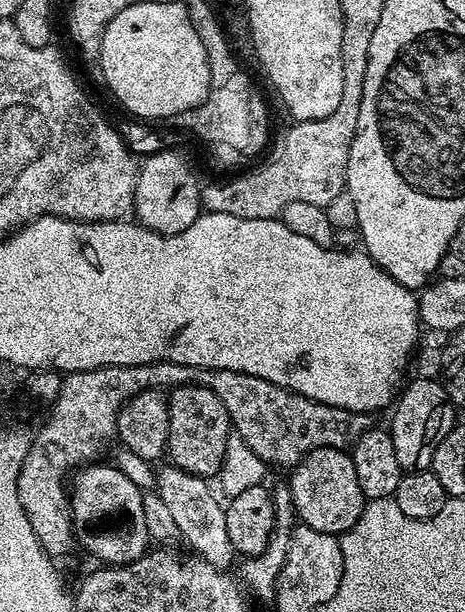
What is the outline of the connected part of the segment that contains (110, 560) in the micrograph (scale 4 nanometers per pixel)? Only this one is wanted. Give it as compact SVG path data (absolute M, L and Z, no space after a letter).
M88 464L76 469L73 474L73 489L69 497L77 542L93 557L100 558L100 563L125 566L142 558L149 550L142 503L144 491L113 464L99 465L103 464Z

